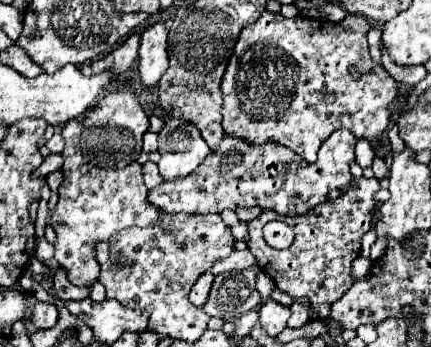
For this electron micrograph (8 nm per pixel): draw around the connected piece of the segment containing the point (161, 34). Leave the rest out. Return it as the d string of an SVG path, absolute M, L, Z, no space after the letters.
M155 23L141 33L139 47L139 81L143 87L155 87L169 67L167 55L167 29Z

